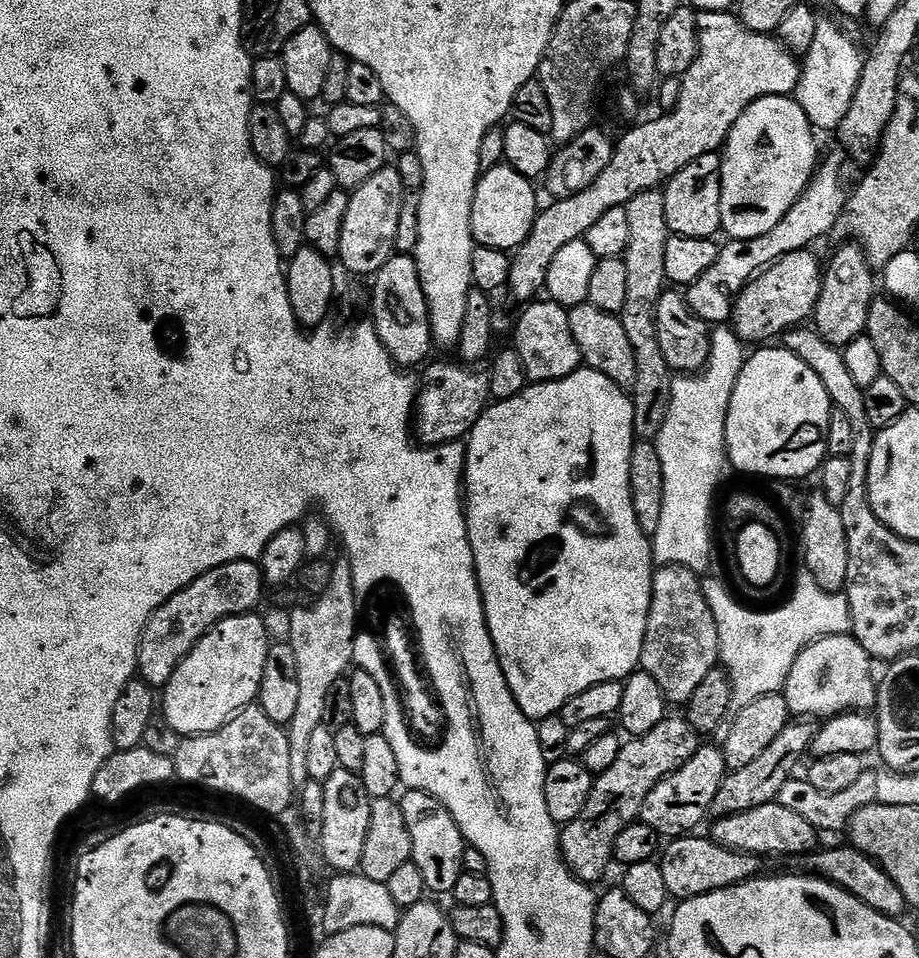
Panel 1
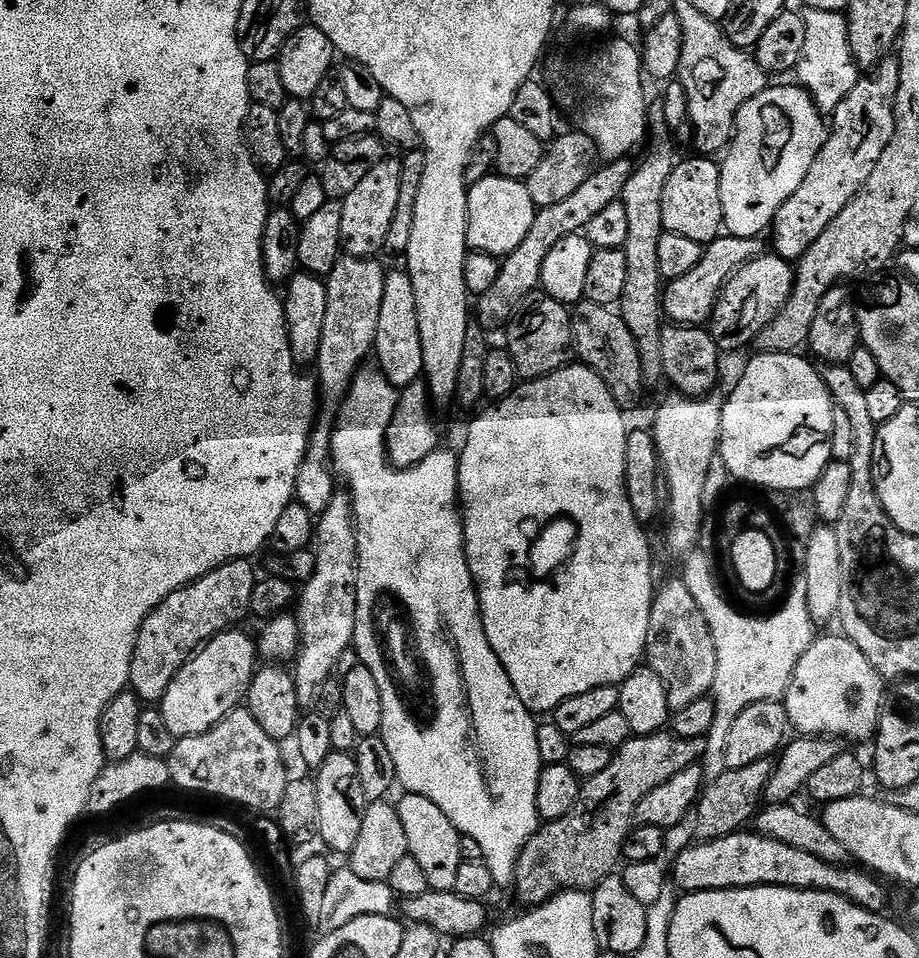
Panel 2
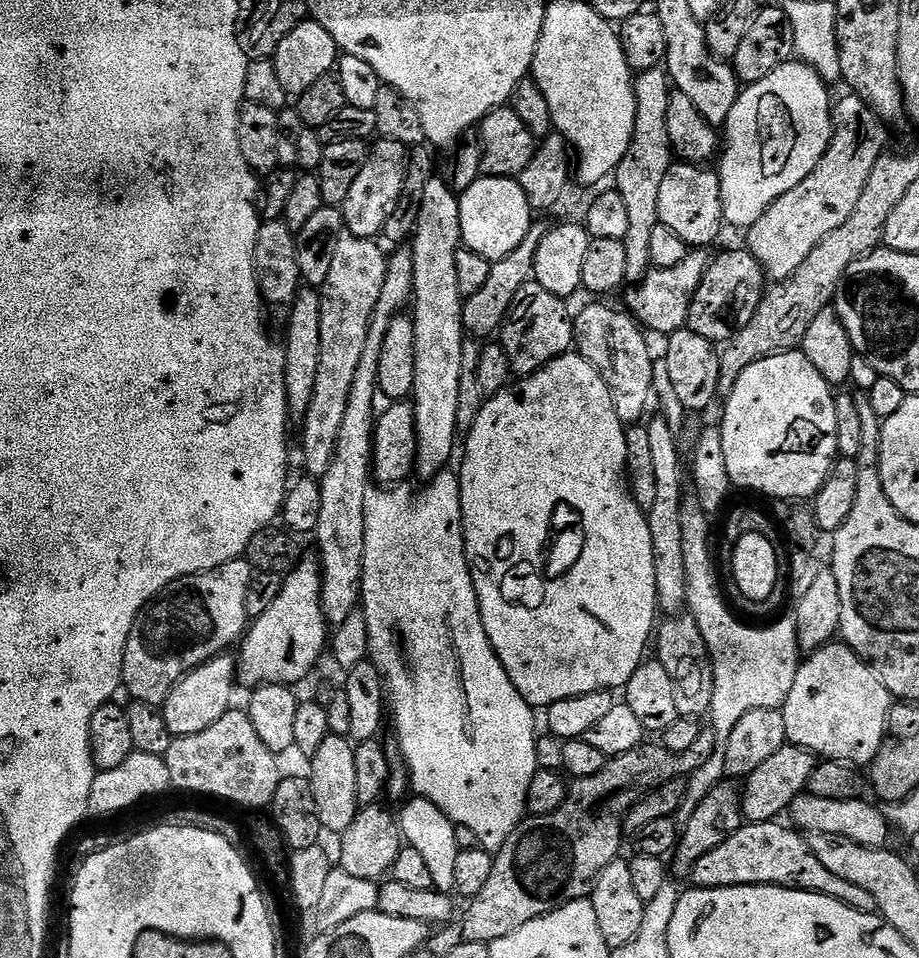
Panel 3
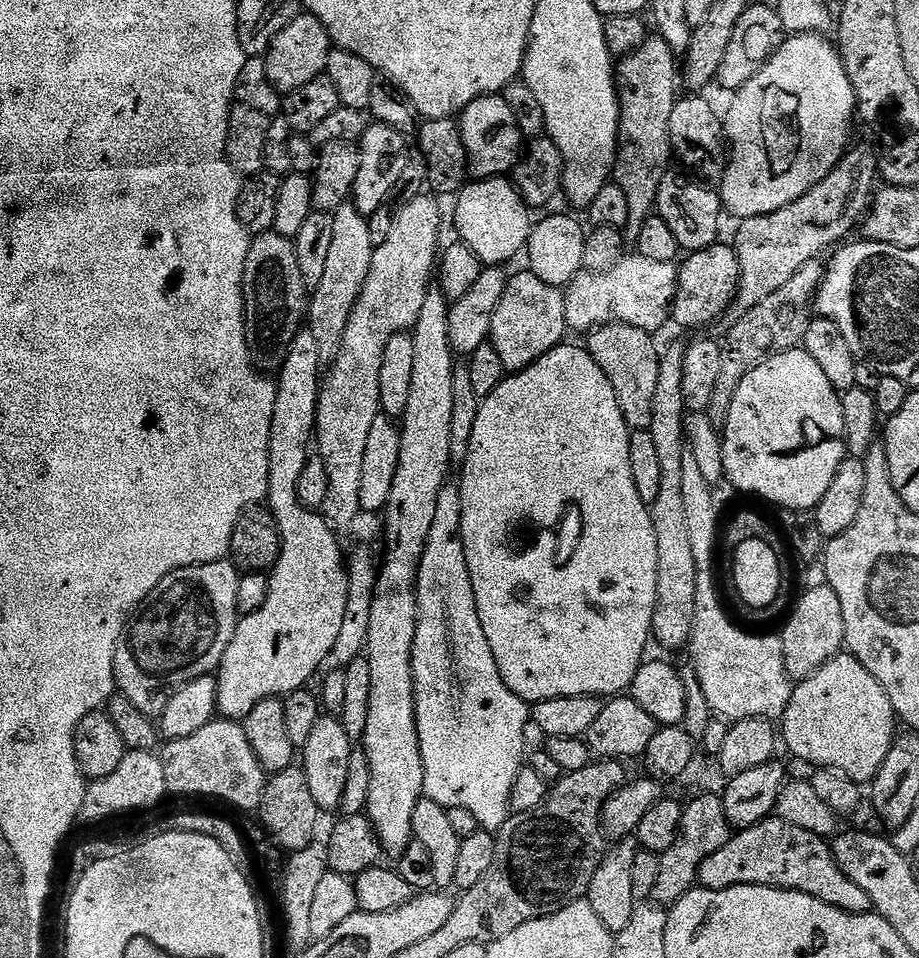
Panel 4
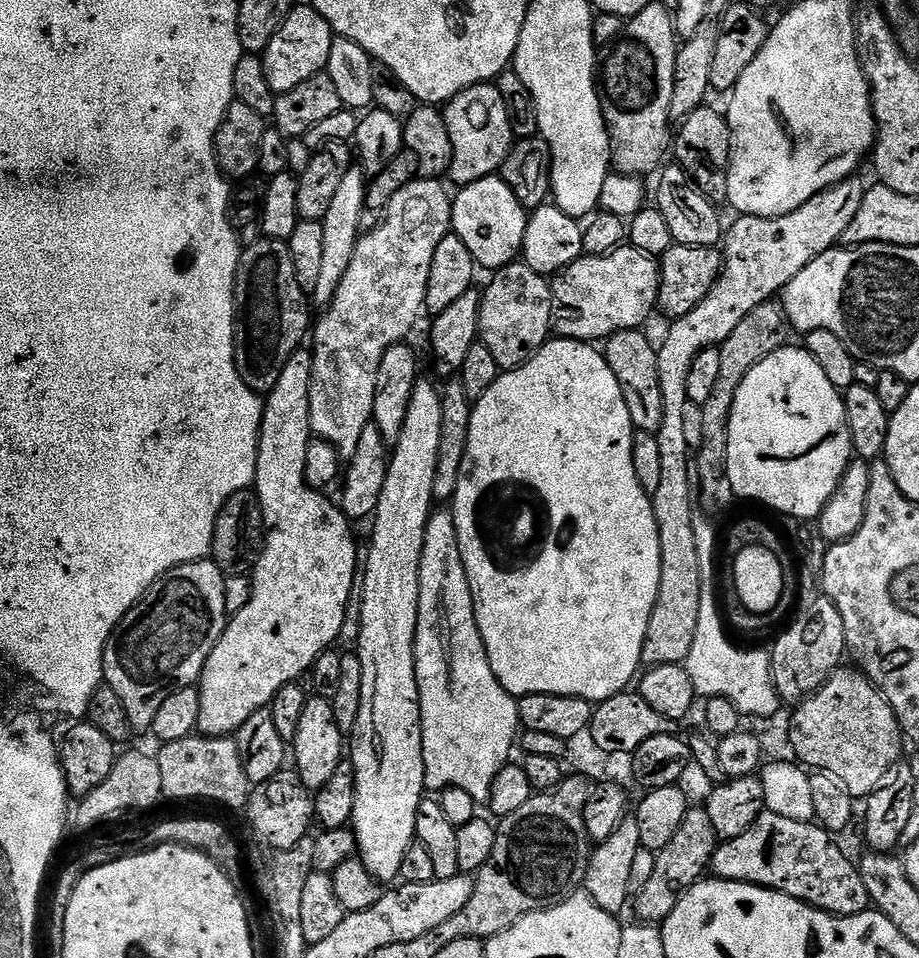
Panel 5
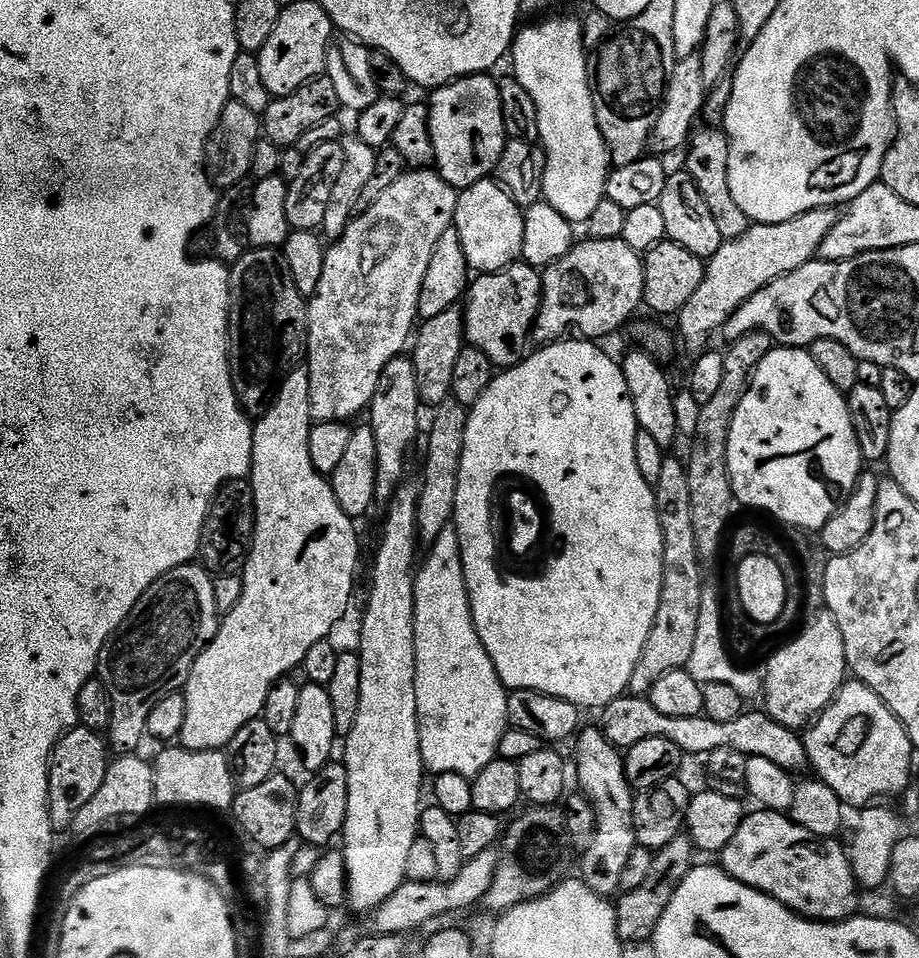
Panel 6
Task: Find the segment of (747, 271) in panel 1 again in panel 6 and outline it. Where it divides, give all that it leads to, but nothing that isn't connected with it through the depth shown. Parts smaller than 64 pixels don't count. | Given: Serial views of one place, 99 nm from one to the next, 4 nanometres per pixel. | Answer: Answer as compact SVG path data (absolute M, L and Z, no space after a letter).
M593 240L573 243L571 250L558 262L543 269L544 293L540 313L532 325L531 343L536 346L555 344L569 337L593 342L612 336L644 302L644 261L641 253L618 240Z

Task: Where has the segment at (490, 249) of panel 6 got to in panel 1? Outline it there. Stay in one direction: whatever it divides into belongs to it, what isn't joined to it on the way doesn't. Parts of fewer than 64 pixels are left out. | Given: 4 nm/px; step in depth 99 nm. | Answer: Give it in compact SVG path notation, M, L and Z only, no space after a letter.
M507 163L499 164L483 173L476 182L476 193L472 203L472 239L479 246L490 246L494 250L502 250L511 253L520 247L522 242L532 233L532 227L536 221L538 203L536 204L536 192L533 181L527 180L518 170L509 168Z

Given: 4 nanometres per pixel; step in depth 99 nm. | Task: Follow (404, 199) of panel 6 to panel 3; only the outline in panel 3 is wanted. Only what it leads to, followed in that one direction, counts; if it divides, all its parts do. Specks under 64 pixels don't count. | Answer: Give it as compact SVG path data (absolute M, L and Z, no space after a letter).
M401 250L391 253L388 261L388 273L386 282L382 290L382 296L378 298L376 313L370 326L370 334L366 338L366 348L362 350L362 360L358 362L358 368L354 370L354 384L350 386L350 398L346 402L346 418L342 418L342 430L338 434L338 446L334 450L334 458L326 470L324 476L319 477L320 489L322 490L322 511L318 518L318 526L314 533L316 544L320 547L318 563L322 573L322 606L324 607L324 617L329 625L339 625L341 615L334 614L334 600L336 596L353 595L354 579L356 575L364 572L364 543L366 542L366 522L364 521L364 511L366 510L366 498L370 491L370 481L372 474L372 429L374 427L374 417L377 415L376 400L378 401L378 354L382 354L382 341L386 339L386 330L390 330L390 322L401 311L400 308L412 300L412 287L414 286L414 262L412 261L411 251Z

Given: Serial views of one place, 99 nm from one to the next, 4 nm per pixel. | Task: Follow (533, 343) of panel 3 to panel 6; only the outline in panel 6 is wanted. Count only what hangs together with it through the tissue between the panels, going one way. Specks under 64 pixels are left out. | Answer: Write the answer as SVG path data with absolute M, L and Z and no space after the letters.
M517 262L502 272L477 275L469 283L462 301L467 347L482 350L482 354L486 354L486 358L500 370L519 364L529 351L532 325L540 313L543 293L541 273L531 264Z

